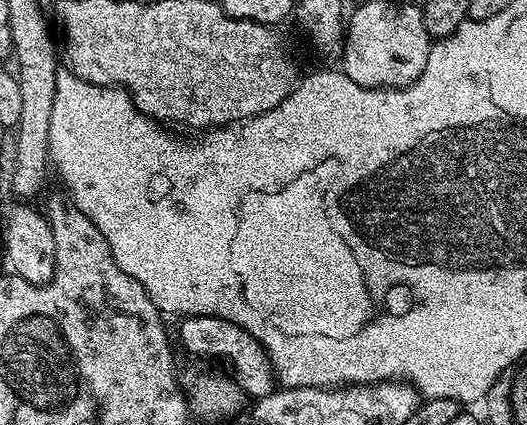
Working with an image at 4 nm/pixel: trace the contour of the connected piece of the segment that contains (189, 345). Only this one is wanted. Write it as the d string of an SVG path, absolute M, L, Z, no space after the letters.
M187 316L180 321L177 336L181 344L193 356L210 356L213 360L226 360L231 373L242 392L249 398L270 396L275 390L273 364L265 353L265 348L247 330L235 326L235 322L227 322L214 316Z

